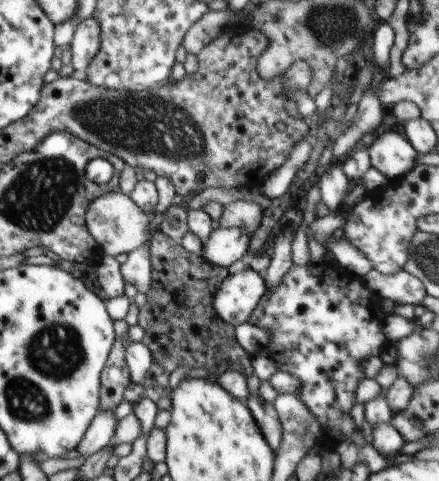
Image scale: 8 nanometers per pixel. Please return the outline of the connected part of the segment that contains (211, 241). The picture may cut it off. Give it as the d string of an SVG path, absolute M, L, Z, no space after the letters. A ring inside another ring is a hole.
M215 226L203 244L202 257L212 265L228 269L233 262L247 257L251 236L237 227Z

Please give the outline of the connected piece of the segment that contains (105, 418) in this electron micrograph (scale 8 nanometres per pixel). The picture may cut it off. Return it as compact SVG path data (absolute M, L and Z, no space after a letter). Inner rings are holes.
M112 409L99 410L90 426L88 426L80 445L76 448L80 455L90 457L110 445L119 422L116 420L113 411Z

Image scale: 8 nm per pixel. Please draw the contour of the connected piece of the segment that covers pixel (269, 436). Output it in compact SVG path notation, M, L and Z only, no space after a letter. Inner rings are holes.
M249 394L245 406L250 410L264 439L275 452L281 442L282 426L273 404L265 402L256 394Z

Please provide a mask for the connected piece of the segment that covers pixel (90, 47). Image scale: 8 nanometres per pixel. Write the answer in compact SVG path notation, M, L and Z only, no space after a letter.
M90 16L81 21L74 32L70 52L74 70L86 70L92 58L96 57L100 47L100 26Z

